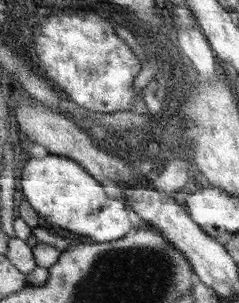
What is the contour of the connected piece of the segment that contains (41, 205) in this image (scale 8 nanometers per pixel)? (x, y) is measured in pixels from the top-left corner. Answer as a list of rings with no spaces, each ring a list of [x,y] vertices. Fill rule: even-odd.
[[[47,154],[41,159],[28,158],[18,178],[21,191],[31,207],[58,229],[67,229],[91,237],[97,243],[105,243],[125,237],[133,227],[129,221],[129,211],[121,199],[111,199],[93,176],[72,159],[53,154]]]

